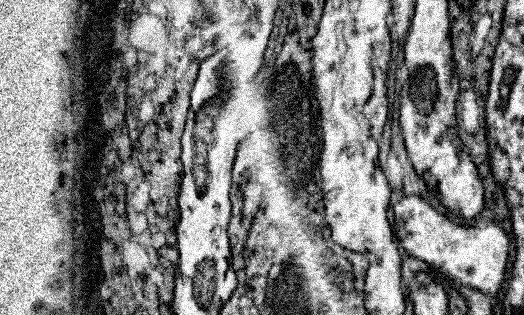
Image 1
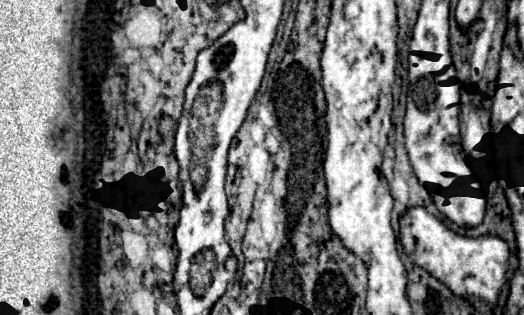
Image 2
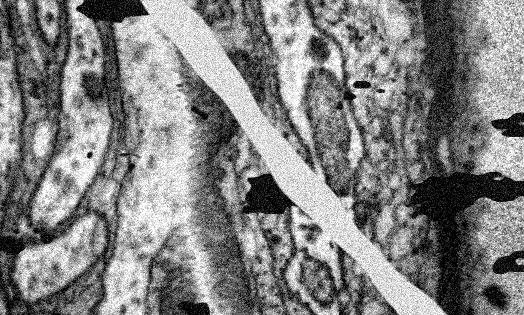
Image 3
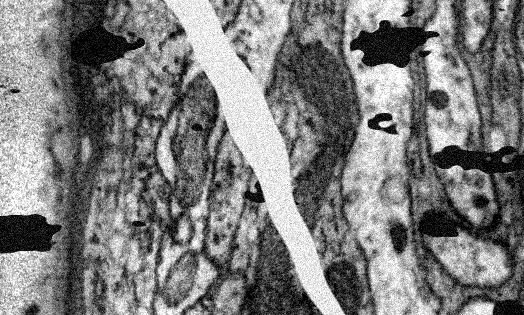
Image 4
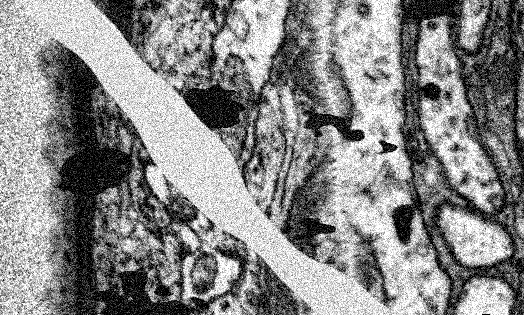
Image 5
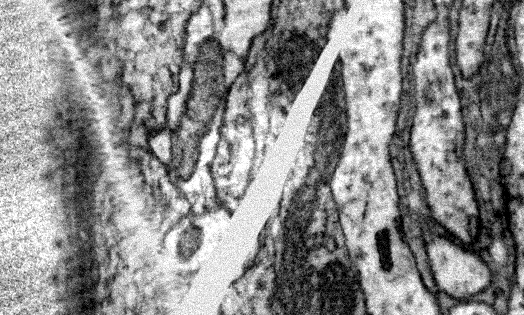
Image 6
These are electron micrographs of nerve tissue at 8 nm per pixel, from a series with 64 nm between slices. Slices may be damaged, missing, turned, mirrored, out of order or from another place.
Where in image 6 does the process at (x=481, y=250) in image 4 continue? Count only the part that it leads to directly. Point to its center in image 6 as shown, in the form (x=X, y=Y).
(x=460, y=273)

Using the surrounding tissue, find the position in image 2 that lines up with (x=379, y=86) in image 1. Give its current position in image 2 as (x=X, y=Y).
(x=382, y=93)

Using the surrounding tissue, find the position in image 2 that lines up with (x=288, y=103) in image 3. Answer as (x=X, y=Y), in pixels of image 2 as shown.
(x=246, y=101)

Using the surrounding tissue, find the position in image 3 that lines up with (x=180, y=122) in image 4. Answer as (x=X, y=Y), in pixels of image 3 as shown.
(x=338, y=116)

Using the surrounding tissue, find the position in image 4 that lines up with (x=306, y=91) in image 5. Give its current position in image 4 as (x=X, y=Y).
(x=311, y=87)

